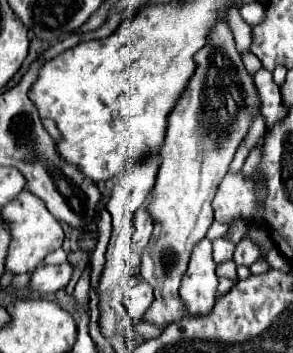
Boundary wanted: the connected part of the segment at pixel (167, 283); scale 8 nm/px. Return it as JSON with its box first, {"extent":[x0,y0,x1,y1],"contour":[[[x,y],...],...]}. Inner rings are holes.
{"extent":[140,23,262,325],"contour":[[[224,23],[216,25],[210,43],[196,55],[196,65],[196,73],[188,83],[184,97],[180,97],[168,119],[166,141],[160,149],[160,169],[146,205],[154,221],[154,231],[142,253],[140,275],[152,285],[154,303],[144,319],[158,325],[184,317],[184,307],[178,297],[180,279],[188,267],[194,245],[206,237],[214,221],[212,201],[218,185],[228,173],[234,153],[246,137],[254,117],[262,109],[254,79],[244,69],[234,47],[232,31]]]}

